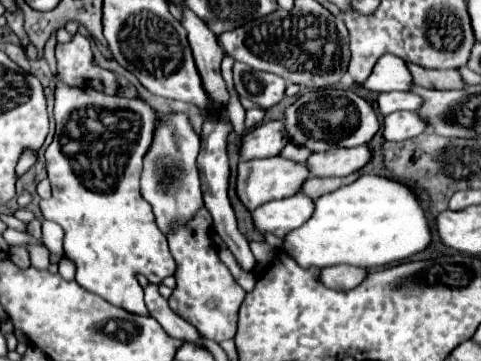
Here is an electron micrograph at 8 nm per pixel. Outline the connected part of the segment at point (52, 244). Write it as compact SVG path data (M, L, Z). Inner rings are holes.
M43 220L42 225L43 244L51 254L62 256L64 231L52 221Z

